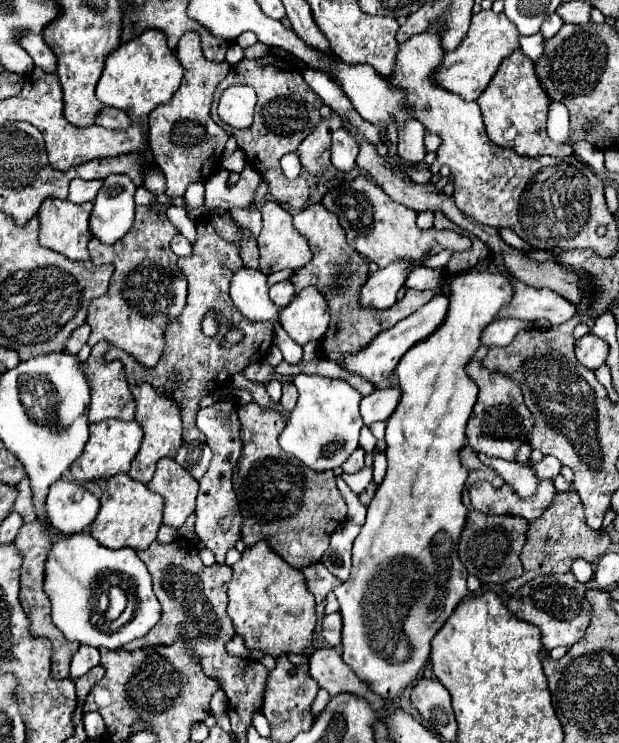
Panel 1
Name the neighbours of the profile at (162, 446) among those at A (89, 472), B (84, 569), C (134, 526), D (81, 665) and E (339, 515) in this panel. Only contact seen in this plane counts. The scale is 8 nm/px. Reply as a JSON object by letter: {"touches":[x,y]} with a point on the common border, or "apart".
{"A":{"touches":[141,442]},"B":"apart","C":{"touches":[136,479]},"D":"apart","E":"apart"}

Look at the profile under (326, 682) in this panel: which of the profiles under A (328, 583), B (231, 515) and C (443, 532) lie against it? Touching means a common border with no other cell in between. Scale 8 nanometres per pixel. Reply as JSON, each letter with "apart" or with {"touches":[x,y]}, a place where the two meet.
{"A":"apart","B":"apart","C":{"touches":[363,681]}}

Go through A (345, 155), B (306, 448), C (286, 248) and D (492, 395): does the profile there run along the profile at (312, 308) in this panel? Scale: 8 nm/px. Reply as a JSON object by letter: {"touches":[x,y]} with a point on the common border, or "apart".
{"A":"apart","B":"apart","C":"apart","D":"apart"}

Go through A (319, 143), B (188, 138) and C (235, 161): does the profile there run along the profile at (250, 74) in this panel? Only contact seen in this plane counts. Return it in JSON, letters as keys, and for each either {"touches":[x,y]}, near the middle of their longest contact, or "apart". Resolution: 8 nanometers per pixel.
{"A":{"touches":[309,134]},"B":{"touches":[224,77]},"C":{"touches":[244,153]}}

